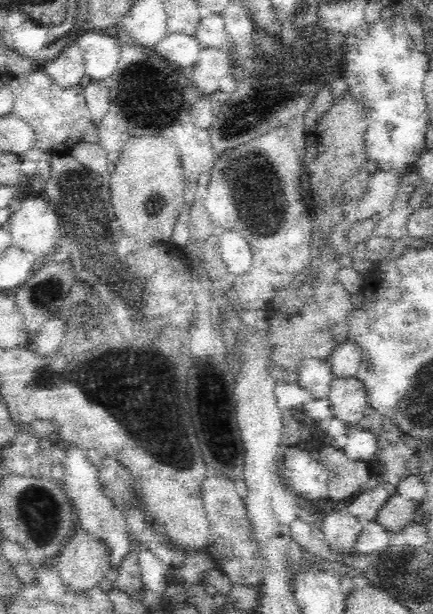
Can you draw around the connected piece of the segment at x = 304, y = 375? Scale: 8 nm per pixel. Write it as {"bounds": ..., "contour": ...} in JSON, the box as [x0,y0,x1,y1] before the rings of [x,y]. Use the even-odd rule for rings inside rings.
{"bounds":[297,359,334,398],"contour":[[[303,359],[297,373],[301,388],[311,391],[315,398],[328,398],[329,386],[334,378],[329,359]]]}

